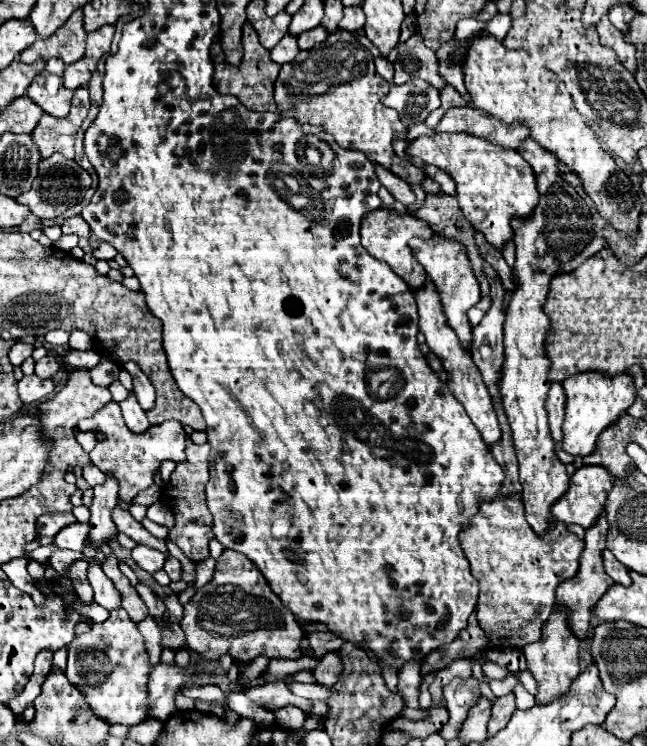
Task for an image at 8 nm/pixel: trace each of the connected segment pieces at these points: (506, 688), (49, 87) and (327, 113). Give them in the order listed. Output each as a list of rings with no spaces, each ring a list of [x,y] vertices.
[[[510,673],[506,679],[502,679],[502,681],[496,681],[496,679],[492,679],[492,681],[490,681],[490,689],[492,689],[492,693],[494,693],[496,697],[512,693],[516,685],[518,685],[518,679],[516,679],[512,673]]]
[[[48,61],[44,71],[38,73],[28,87],[28,97],[38,103],[48,115],[52,117],[66,117],[70,111],[70,101],[74,91],[64,87],[62,73],[64,73],[64,61]]]
[[[364,49],[366,57],[362,57],[362,71],[358,71],[356,77],[352,77],[348,83],[340,85],[330,85],[328,93],[324,95],[292,95],[286,85],[282,85],[282,79],[276,81],[276,105],[282,117],[292,117],[298,123],[310,123],[326,131],[328,135],[334,137],[334,141],[342,149],[354,149],[362,151],[372,163],[382,165],[390,173],[398,175],[402,181],[408,185],[418,185],[424,181],[422,169],[414,167],[410,161],[400,159],[394,153],[394,133],[404,133],[406,127],[400,121],[398,113],[386,105],[380,103],[380,97],[390,91],[390,83],[386,83],[374,69],[374,59],[368,57],[368,51]]]

